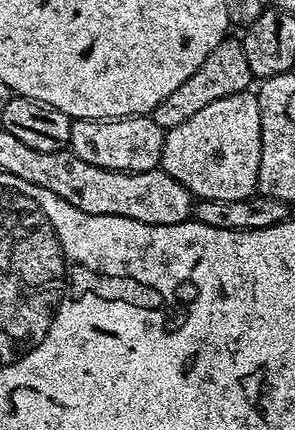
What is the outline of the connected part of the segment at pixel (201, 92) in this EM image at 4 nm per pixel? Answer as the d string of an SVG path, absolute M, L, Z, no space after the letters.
M224 37L218 44L218 48L214 48L214 52L210 52L210 56L206 56L206 60L202 60L202 64L196 69L194 76L190 76L185 82L178 84L178 88L174 88L174 92L170 92L170 96L166 96L166 100L162 100L153 108L150 116L166 132L178 128L178 124L182 124L182 120L190 120L190 116L194 116L194 112L202 112L202 108L206 108L206 104L214 104L214 100L222 100L226 96L245 93L251 87L248 85L253 85L254 79L250 72L250 64L246 64L244 43L239 37L232 37Z

